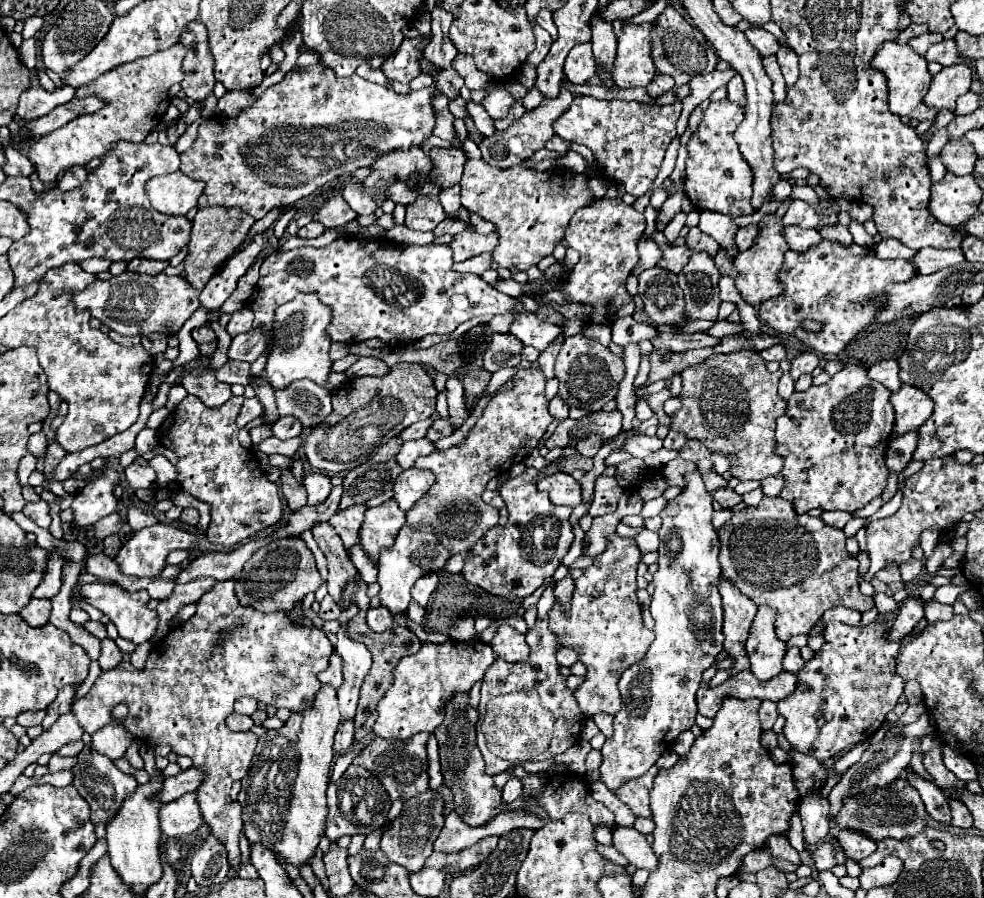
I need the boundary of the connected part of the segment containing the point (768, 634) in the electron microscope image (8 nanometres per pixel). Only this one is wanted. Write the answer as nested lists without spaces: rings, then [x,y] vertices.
[[[759,606],[749,630],[749,638],[745,642],[745,650],[751,662],[751,672],[759,680],[771,680],[783,670],[781,662],[787,648],[777,638],[773,622],[775,622],[775,608]]]

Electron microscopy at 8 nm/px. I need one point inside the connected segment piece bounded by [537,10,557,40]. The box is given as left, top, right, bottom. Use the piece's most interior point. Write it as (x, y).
(545, 20)

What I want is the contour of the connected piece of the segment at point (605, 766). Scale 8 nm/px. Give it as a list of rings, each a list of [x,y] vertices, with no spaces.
[[[687,472],[683,474],[685,486],[681,488],[681,494],[675,500],[667,500],[667,506],[661,510],[663,526],[659,530],[659,570],[655,572],[655,594],[651,602],[651,614],[655,620],[655,642],[651,644],[649,652],[643,660],[627,668],[621,676],[621,700],[623,708],[613,718],[613,736],[607,738],[603,746],[603,764],[599,768],[601,782],[607,784],[607,788],[615,790],[623,782],[635,780],[641,774],[645,774],[659,758],[659,752],[663,748],[667,750],[673,740],[689,730],[695,724],[697,716],[697,704],[695,694],[701,684],[703,672],[715,662],[717,654],[723,650],[723,608],[721,608],[721,594],[717,590],[721,566],[717,560],[719,554],[719,538],[717,532],[711,526],[711,514],[713,514],[713,496],[705,490],[703,478],[699,472]]]

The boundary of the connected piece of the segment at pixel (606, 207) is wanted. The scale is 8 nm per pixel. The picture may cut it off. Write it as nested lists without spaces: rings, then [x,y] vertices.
[[[621,198],[595,200],[593,204],[575,212],[575,216],[571,218],[565,232],[565,242],[569,248],[575,248],[581,254],[581,260],[565,278],[563,288],[569,294],[569,302],[581,302],[593,308],[591,314],[593,322],[613,320],[619,306],[631,300],[631,296],[625,290],[625,280],[635,268],[633,256],[635,264],[639,262],[637,238],[643,230],[645,230],[643,214],[633,210],[633,206],[623,204]]]

